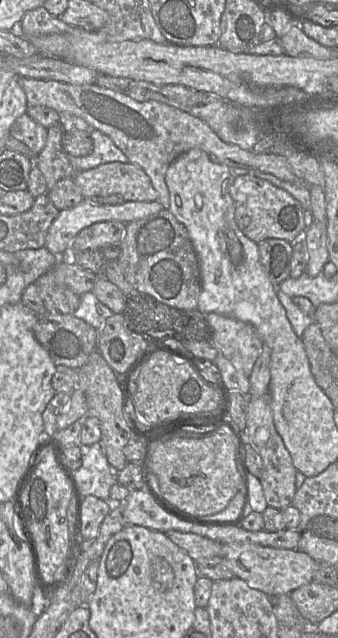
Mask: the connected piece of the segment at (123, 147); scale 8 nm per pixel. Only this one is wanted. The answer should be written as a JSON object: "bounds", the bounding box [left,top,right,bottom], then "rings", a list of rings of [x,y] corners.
{"bounds":[19,77,302,209],"rings":[[[19,77],[25,92],[27,105],[49,107],[58,113],[69,112],[84,119],[91,129],[97,129],[111,138],[131,163],[139,165],[158,192],[158,200],[164,209],[169,209],[170,195],[165,174],[170,164],[192,148],[206,152],[215,163],[229,168],[258,169],[280,180],[302,184],[289,167],[283,155],[254,153],[238,145],[223,141],[203,120],[187,112],[158,101],[139,102],[131,97],[94,84],[70,84],[55,80],[37,80]]]}

